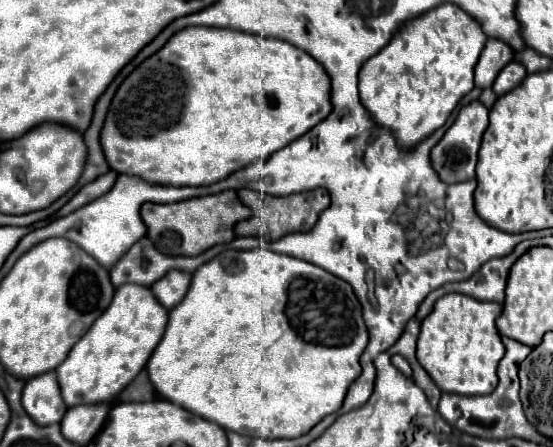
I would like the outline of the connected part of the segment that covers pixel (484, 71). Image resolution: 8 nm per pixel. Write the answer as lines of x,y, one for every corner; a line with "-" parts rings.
487,41
475,67
475,87
491,89
499,71
511,61
511,47
501,41

